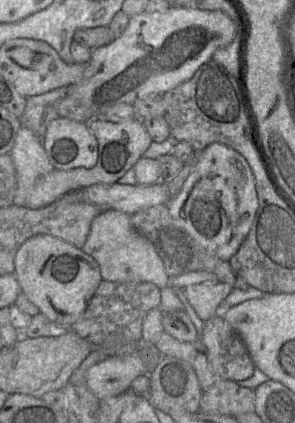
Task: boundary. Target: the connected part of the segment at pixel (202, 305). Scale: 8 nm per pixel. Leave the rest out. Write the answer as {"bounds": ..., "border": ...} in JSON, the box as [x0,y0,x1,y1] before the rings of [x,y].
{"bounds":[184,282,233,321],"border":[[[224,282],[192,284],[184,288],[185,296],[202,320],[206,321],[217,313],[221,302],[233,287]]]}

